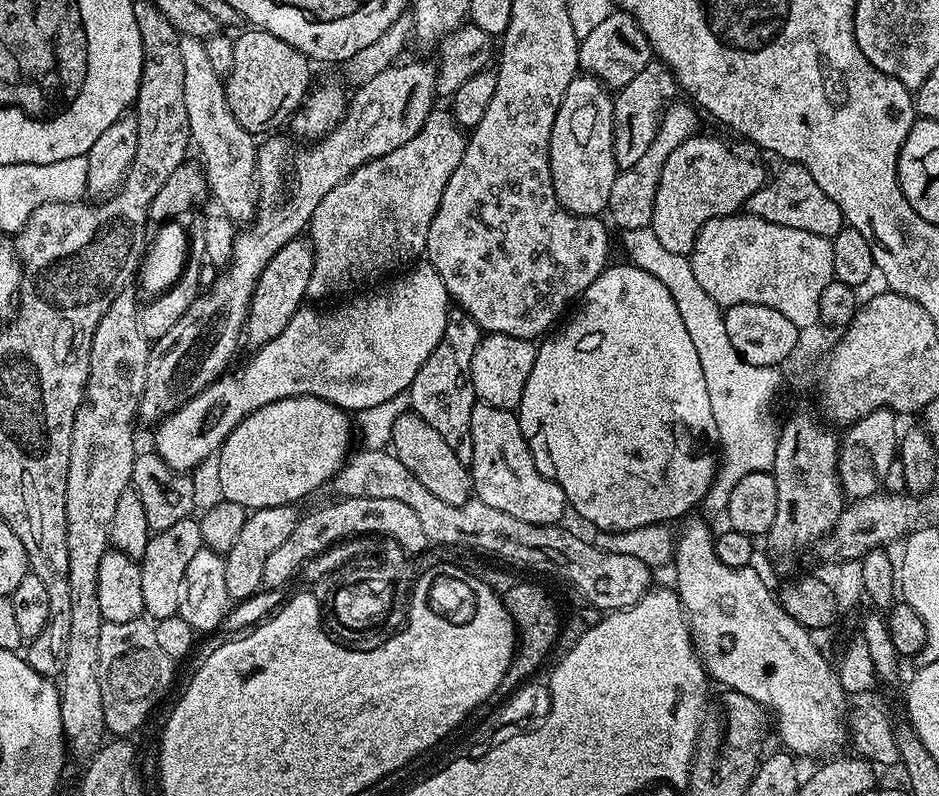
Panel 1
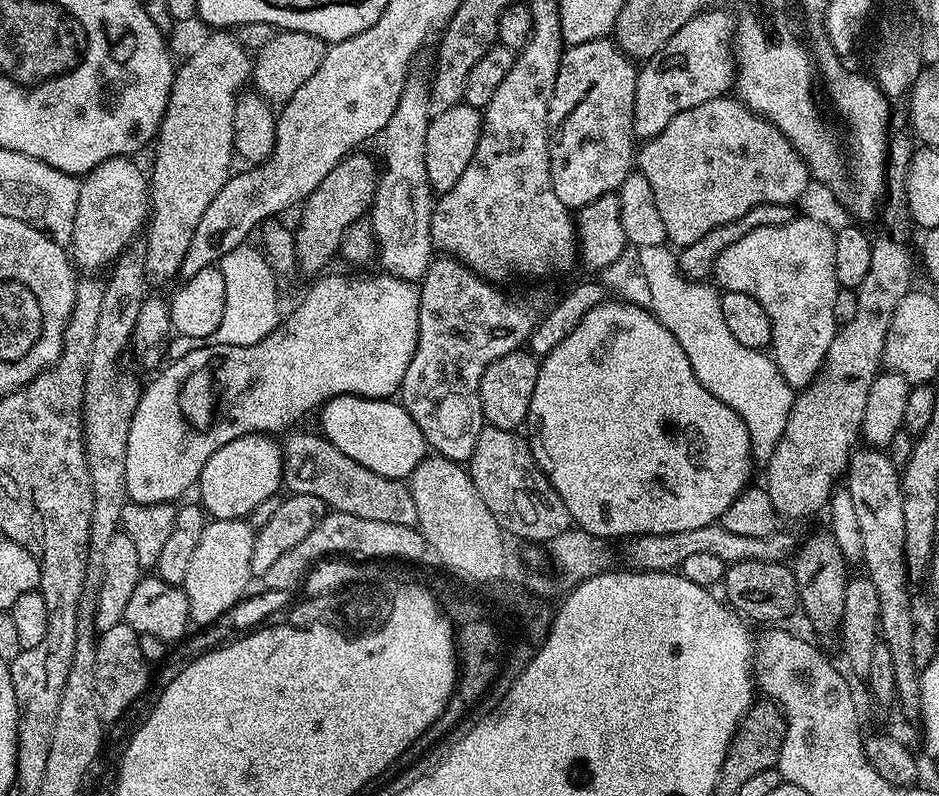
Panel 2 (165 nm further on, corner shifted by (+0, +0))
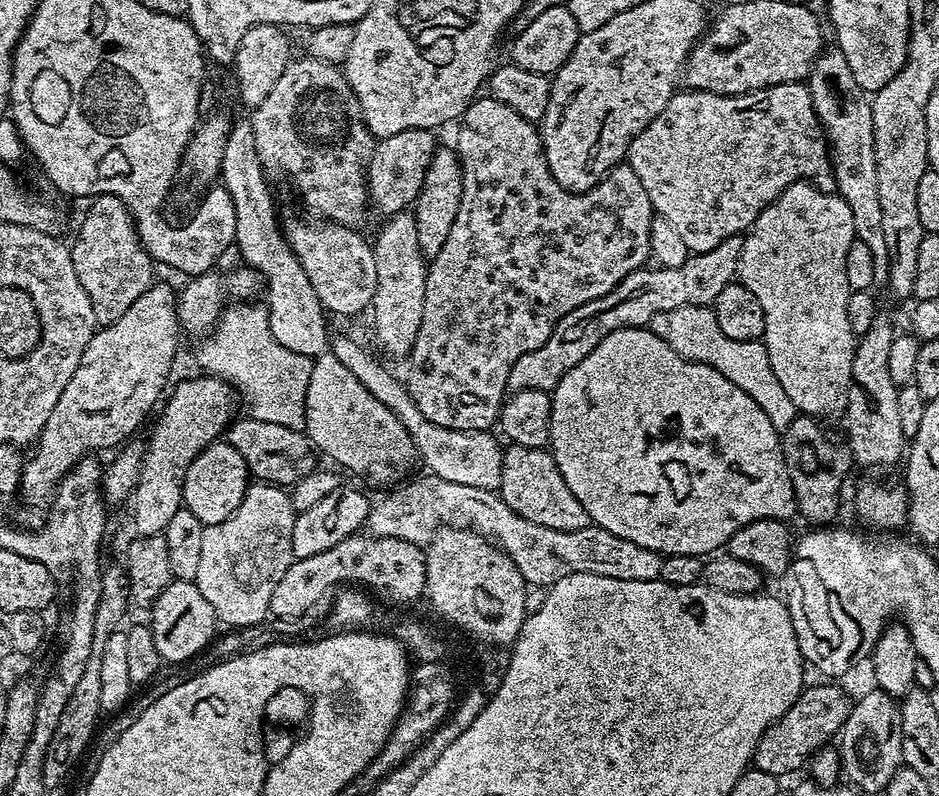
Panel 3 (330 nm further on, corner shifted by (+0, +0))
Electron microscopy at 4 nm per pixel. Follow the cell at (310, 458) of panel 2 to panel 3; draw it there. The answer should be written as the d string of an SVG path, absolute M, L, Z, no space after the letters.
M251 418L233 419L226 429L226 442L242 454L249 473L257 481L281 486L297 484L303 476L316 471L317 453L312 441L301 429L278 426L278 422L262 422Z

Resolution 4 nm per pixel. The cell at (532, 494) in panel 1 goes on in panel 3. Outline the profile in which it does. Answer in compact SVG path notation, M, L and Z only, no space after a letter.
M509 443L503 449L501 462L498 494L502 502L514 510L514 514L530 522L538 522L538 526L550 526L550 530L582 530L589 527L586 510L582 502L570 494L570 486L566 486L566 478L562 478L551 451Z

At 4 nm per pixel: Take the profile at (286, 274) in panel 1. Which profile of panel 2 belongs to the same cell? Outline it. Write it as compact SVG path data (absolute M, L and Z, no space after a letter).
M357 150L351 156L347 156L310 194L302 205L304 213L300 216L300 225L295 225L297 269L306 275L315 277L323 273L324 268L332 259L337 259L340 243L346 234L346 230L357 220L365 219L369 215L372 199L376 197L376 185L378 183L378 164L364 153Z

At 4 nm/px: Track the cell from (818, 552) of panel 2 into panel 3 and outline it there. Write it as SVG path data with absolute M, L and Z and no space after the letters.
M798 414L790 426L782 429L780 453L784 459L784 469L790 478L794 490L796 511L799 519L809 520L812 526L828 526L840 512L840 491L844 488L844 479L848 471L854 468L852 451L847 443L832 440L832 436L823 428L815 416Z

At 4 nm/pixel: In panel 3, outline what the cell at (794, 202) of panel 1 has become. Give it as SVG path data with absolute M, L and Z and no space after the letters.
M731 236L726 242L718 242L714 250L706 250L689 255L682 266L661 268L645 266L630 273L622 282L618 282L605 296L594 298L566 314L554 326L552 336L538 346L538 350L530 350L514 362L510 370L508 386L512 392L521 392L527 388L551 393L558 382L566 375L606 334L619 328L643 328L651 325L652 319L661 312L667 314L682 306L710 306L726 290L726 286L737 279L740 271L740 251L744 245L744 236Z

